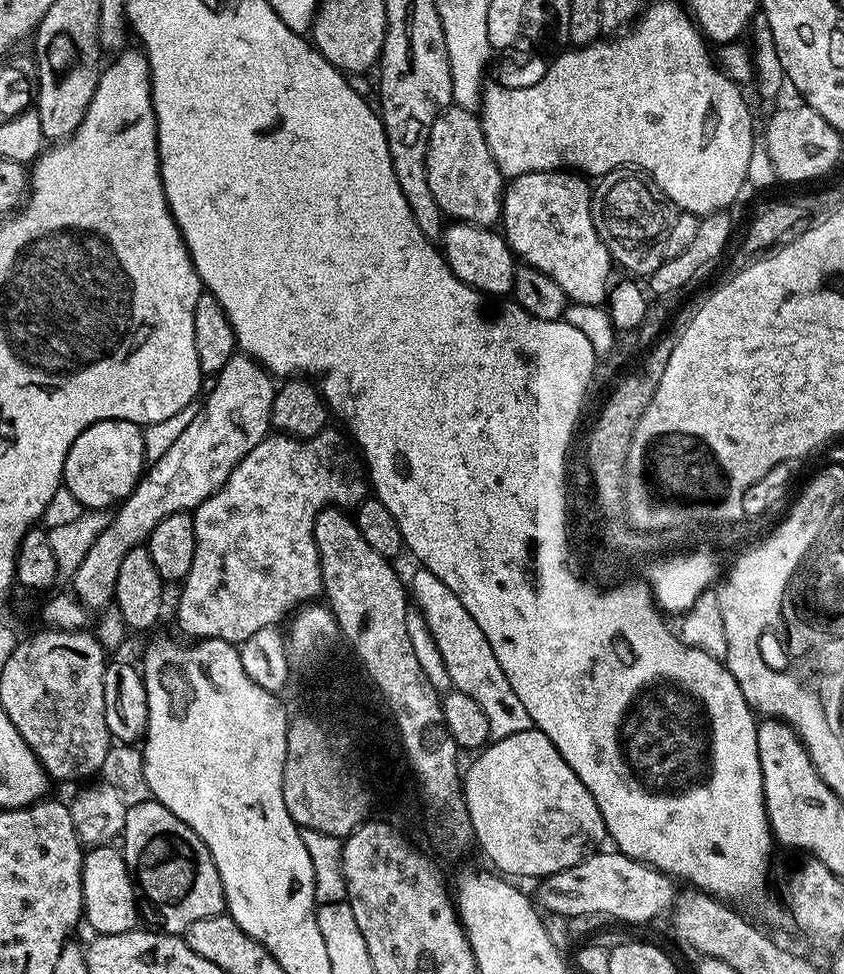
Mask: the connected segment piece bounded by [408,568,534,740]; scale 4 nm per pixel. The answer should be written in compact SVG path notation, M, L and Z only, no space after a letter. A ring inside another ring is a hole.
M418 568L412 580L409 579L408 588L415 607L416 604L418 606L419 615L423 617L424 624L430 630L443 662L446 663L451 685L457 691L469 695L485 711L486 718L489 719L489 737L501 740L532 728L534 725L530 714L510 686L486 634L479 629L478 622L470 617L470 612L462 606L458 596L437 575L425 568Z

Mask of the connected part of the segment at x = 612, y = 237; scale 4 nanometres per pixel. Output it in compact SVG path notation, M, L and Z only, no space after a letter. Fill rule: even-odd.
M631 167L617 168L599 177L592 188L592 217L613 261L628 272L647 278L660 269L668 256L670 230L678 209L651 176Z

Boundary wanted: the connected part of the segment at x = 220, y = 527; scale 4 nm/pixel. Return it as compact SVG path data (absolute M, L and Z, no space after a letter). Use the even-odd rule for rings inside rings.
M325 430L314 437L306 437L304 439L283 434L269 434L265 436L262 442L258 442L258 446L254 446L254 450L250 450L250 454L246 454L246 458L242 458L242 462L238 462L238 466L234 466L230 478L226 478L224 485L213 496L206 498L206 502L202 502L194 509L192 512L194 538L196 539L194 562L190 562L190 574L179 585L180 601L176 604L176 620L180 623L181 630L186 635L192 636L188 638L191 638L193 641L225 640L239 646L246 638L250 638L250 634L255 634L257 630L262 630L263 628L279 625L281 623L279 620L283 616L285 618L291 617L297 608L313 603L323 593L322 566L318 558L318 546L314 542L316 515L322 509L330 507L345 510L355 509L356 505L365 500L370 492L370 484L366 479L365 469L358 459L357 449L349 443L345 433L343 431L340 432Z

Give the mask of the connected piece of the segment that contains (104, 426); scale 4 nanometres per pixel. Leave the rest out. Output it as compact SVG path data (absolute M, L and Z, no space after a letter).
M103 420L74 438L74 446L70 446L70 454L66 454L62 484L86 510L108 510L135 490L145 471L141 425L125 420Z

